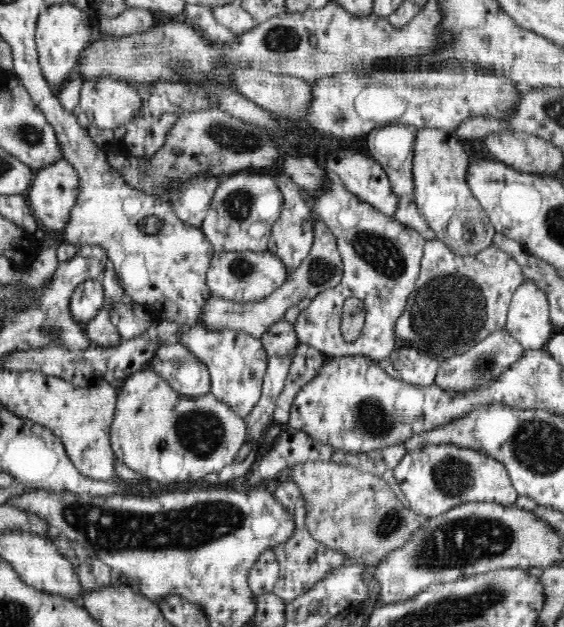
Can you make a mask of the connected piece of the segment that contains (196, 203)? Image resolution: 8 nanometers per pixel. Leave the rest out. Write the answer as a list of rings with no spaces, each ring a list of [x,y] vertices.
[[[207,176],[206,179],[185,184],[171,203],[176,215],[183,222],[199,228],[211,206],[215,190],[221,182],[218,177]]]

